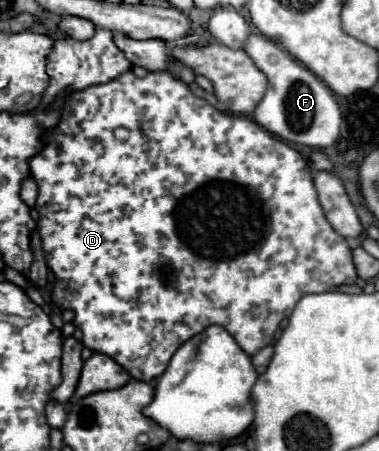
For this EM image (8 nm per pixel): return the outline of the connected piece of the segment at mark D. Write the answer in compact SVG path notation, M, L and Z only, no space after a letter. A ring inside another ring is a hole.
M126 71L108 83L74 91L64 103L60 123L46 133L46 147L30 159L30 173L38 183L38 233L42 237L46 263L54 275L64 281L56 283L52 301L62 309L74 311L74 323L82 329L82 343L88 349L112 357L138 381L152 381L162 375L174 351L210 325L224 327L248 355L254 355L272 343L280 321L290 317L302 295L324 293L342 283L354 283L358 277L352 263L352 249L324 217L306 159L252 119L208 105L204 99L192 95L188 85L164 71L154 71L146 77L136 77L132 71ZM164 269L170 269L174 283L164 283Z

